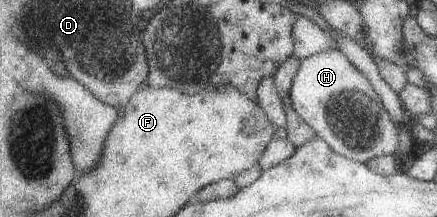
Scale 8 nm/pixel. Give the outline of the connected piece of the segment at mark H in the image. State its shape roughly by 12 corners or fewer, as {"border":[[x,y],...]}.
{"border":[[341,50],[306,57],[297,113],[356,162],[395,156],[401,129]]}

